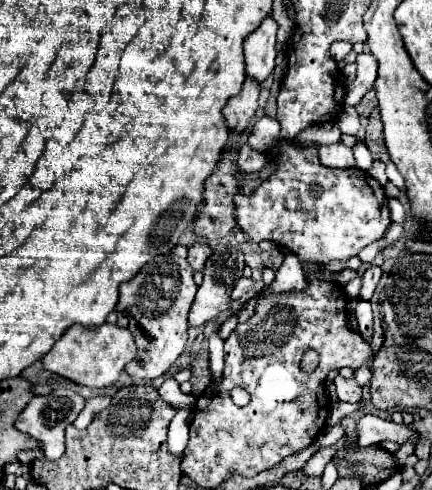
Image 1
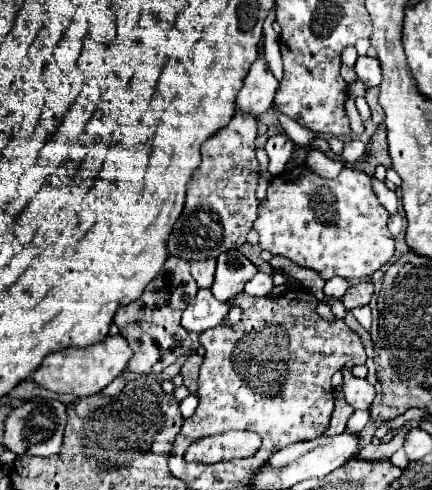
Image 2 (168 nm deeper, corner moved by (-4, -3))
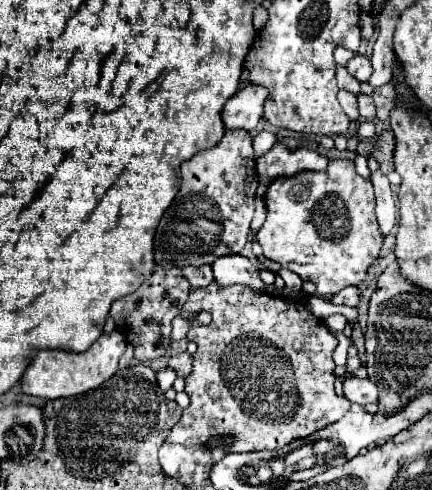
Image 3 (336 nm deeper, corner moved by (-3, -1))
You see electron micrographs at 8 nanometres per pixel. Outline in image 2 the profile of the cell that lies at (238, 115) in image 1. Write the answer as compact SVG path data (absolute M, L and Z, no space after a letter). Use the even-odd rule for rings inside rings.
M237 113L227 127L217 131L205 145L201 145L201 165L195 169L189 187L187 201L177 225L167 241L167 253L179 255L185 261L215 259L225 251L237 249L245 243L257 219L257 179L259 161L255 159L255 137L257 119Z

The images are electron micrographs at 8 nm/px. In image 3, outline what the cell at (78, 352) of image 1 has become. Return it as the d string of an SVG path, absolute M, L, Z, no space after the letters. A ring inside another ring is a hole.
M112 331L108 335L100 335L100 339L84 353L70 353L70 351L40 351L32 363L28 365L20 385L22 391L28 395L44 397L44 399L60 399L82 395L86 391L96 389L104 381L108 381L118 371L118 359L126 351L126 339L122 333Z

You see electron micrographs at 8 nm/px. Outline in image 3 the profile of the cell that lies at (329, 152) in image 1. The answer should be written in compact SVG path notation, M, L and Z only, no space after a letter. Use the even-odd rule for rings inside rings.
M274 143L274 147L264 153L256 161L258 177L264 181L274 181L276 177L290 177L300 171L322 171L328 167L328 159L318 155L312 149L286 149L282 143Z

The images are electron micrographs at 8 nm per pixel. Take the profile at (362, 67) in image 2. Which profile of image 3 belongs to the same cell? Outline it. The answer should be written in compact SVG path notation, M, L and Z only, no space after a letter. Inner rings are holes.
M354 55L350 61L348 61L348 71L352 77L356 77L358 81L368 81L370 75L372 75L372 63L370 63L370 57L368 55Z

